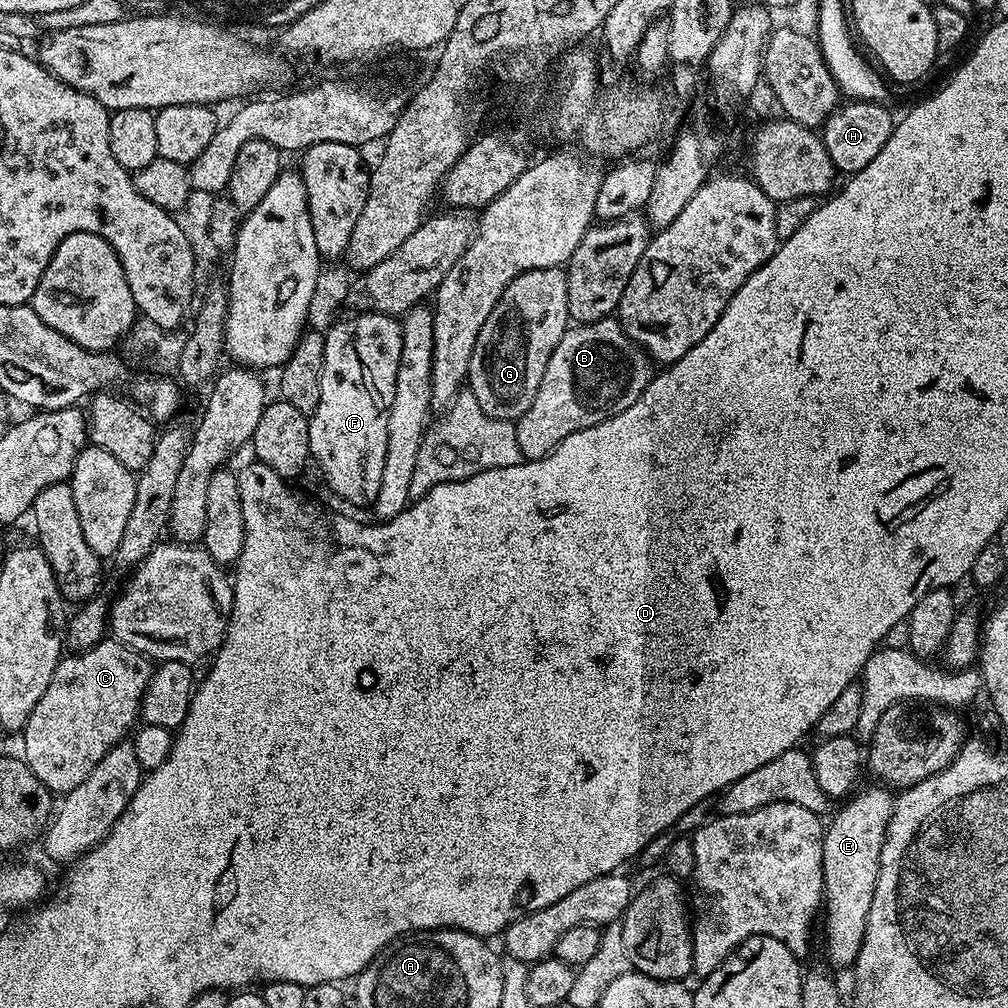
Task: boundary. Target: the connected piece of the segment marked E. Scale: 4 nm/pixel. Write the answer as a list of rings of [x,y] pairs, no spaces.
[[[875,786],[876,788],[868,788],[865,792],[857,791],[851,798],[845,799],[844,804],[836,813],[831,813],[832,821],[827,821],[824,829],[824,841],[822,842],[822,874],[824,875],[824,903],[822,905],[822,924],[824,920],[824,948],[828,951],[828,960],[836,968],[851,969],[856,963],[858,954],[862,950],[862,942],[866,934],[866,926],[868,925],[868,915],[870,914],[870,902],[874,902],[874,890],[878,886],[878,874],[880,873],[880,859],[882,858],[882,846],[884,840],[888,837],[888,823],[892,821],[892,805],[894,796],[887,787]]]

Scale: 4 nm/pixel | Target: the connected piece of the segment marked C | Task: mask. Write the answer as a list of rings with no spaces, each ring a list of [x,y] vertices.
[[[105,638],[85,652],[68,654],[61,659],[54,670],[54,678],[50,678],[50,686],[46,686],[46,694],[42,694],[42,698],[38,698],[38,706],[30,710],[30,718],[22,733],[22,759],[49,792],[63,794],[86,782],[90,770],[106,758],[115,744],[127,737],[124,735],[140,720],[140,703],[153,671],[154,664],[149,657],[127,648],[115,638]]]

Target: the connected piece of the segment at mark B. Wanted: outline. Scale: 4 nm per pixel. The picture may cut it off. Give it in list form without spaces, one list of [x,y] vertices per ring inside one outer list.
[[[609,318],[593,324],[576,324],[569,327],[564,337],[554,346],[554,354],[550,354],[550,362],[546,362],[546,374],[542,374],[542,382],[538,382],[538,394],[534,394],[534,402],[530,402],[530,410],[515,421],[518,450],[524,460],[537,460],[550,454],[562,442],[562,438],[570,438],[570,434],[578,434],[578,430],[586,430],[590,426],[598,426],[598,422],[606,422],[606,418],[614,418],[614,414],[622,414],[626,406],[634,406],[646,390],[646,386],[654,375],[654,364],[647,352],[633,344],[631,338],[624,333],[619,319]]]

